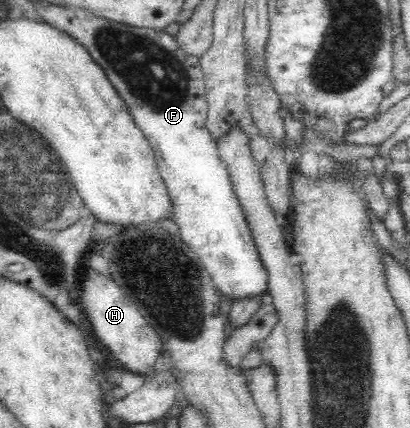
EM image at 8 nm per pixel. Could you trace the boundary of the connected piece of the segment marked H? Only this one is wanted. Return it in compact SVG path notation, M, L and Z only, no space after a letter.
M90 263L83 268L83 278L80 280L79 304L93 328L93 334L97 336L97 342L108 347L113 363L120 364L124 370L145 376L163 352L163 343L157 331L143 318L139 309L125 296L121 285L111 275L97 270Z

